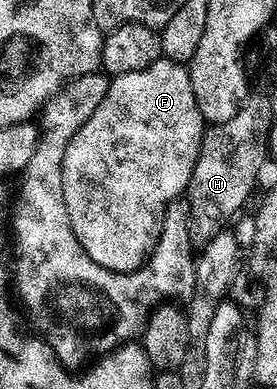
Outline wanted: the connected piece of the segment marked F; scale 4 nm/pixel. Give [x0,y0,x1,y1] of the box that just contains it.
[62,58,204,272]

